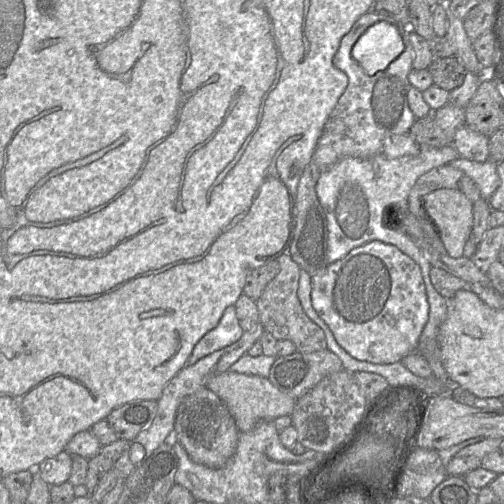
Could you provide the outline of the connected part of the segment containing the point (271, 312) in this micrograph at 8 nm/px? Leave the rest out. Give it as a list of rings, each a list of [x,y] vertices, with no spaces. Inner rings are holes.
[[[288,253],[277,258],[277,262],[278,274],[256,301],[259,323],[264,331],[272,334],[277,340],[292,341],[298,352],[310,353],[327,349],[324,331],[306,315],[297,296],[300,267]]]

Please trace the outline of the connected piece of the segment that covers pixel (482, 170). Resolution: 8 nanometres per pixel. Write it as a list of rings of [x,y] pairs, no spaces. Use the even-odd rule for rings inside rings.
[[[458,157],[449,164],[463,171],[475,182],[480,191],[481,199],[489,201],[499,186],[497,163],[491,159],[484,162],[477,162]]]

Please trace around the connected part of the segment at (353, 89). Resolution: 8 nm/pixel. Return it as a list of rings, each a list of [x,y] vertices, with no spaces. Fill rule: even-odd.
[[[370,10],[362,15],[342,38],[333,58],[333,64],[347,75],[348,85],[329,115],[312,157],[312,161],[320,171],[333,166],[346,157],[371,158],[382,154],[383,142],[386,137],[409,133],[416,121],[407,100],[410,87],[408,77],[413,69],[414,60],[414,51],[408,36],[409,31],[407,26],[402,26],[394,19]],[[380,21],[391,23],[399,28],[405,48],[401,55],[385,70],[369,76],[353,59],[352,49],[360,36],[369,27]]]

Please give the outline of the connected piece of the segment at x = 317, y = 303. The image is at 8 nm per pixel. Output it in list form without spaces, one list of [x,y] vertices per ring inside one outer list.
[[[373,240],[362,246],[352,249],[345,257],[330,263],[323,273],[311,278],[311,302],[318,316],[326,323],[337,343],[352,357],[376,364],[388,364],[402,361],[407,355],[417,351],[419,337],[427,323],[429,304],[426,289],[419,265],[396,246]]]

